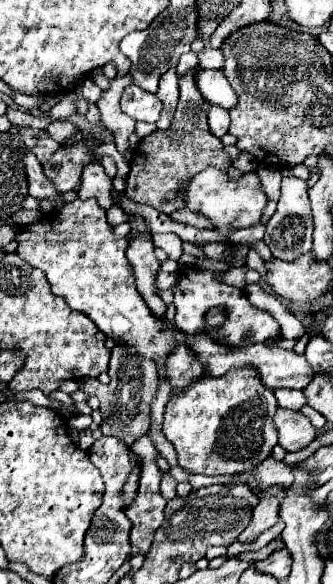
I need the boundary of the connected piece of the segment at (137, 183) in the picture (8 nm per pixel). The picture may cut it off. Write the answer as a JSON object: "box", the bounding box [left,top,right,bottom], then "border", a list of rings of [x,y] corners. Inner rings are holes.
{"box":[124,64,232,214],"border":[[[200,64],[180,76],[180,82],[178,82],[180,102],[174,112],[172,126],[166,132],[162,130],[152,132],[138,144],[132,156],[130,174],[126,178],[124,196],[128,200],[138,204],[148,204],[164,214],[172,214],[186,206],[184,196],[194,174],[202,172],[208,166],[228,172],[228,168],[232,166],[232,160],[226,154],[222,142],[208,128],[208,102],[202,98],[196,86],[198,70],[200,70]]]}

